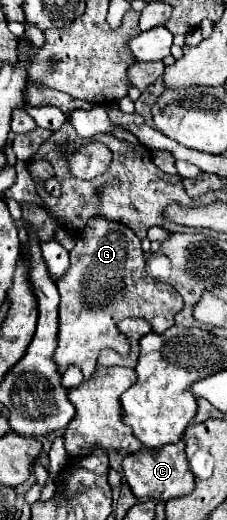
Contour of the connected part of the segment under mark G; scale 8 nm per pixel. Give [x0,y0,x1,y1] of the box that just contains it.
[54,217,184,377]

